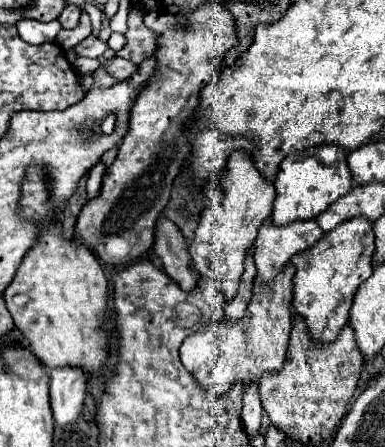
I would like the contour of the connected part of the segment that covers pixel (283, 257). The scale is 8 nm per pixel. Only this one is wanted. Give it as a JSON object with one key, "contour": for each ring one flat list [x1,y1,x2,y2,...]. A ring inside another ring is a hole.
{"contour":[[271,219,263,221,255,239,253,255,257,265,257,279,273,279,295,253,309,249,321,237,323,231,315,219,293,221,285,227,271,223]]}

